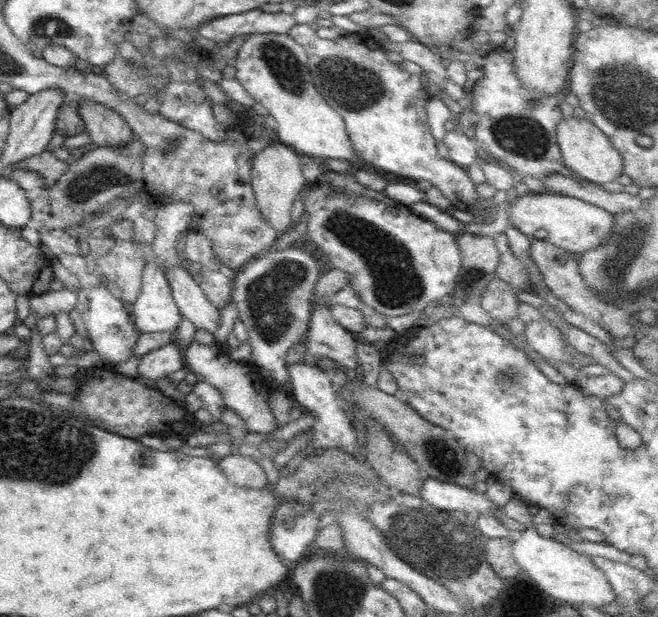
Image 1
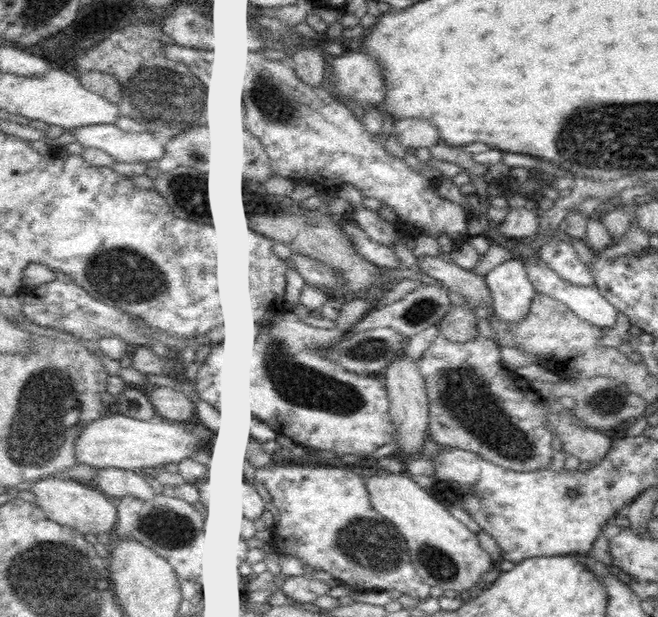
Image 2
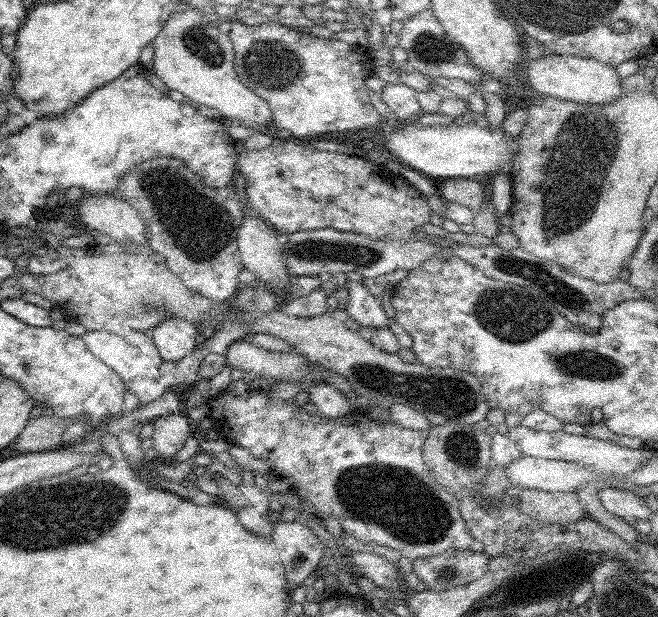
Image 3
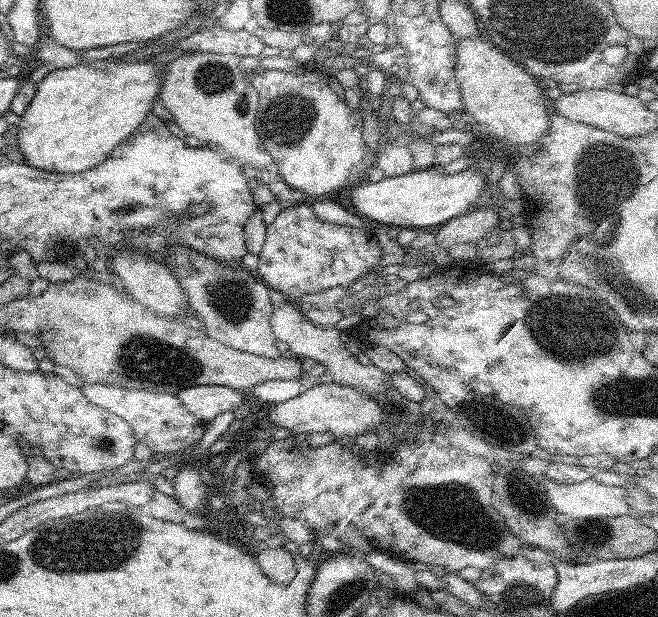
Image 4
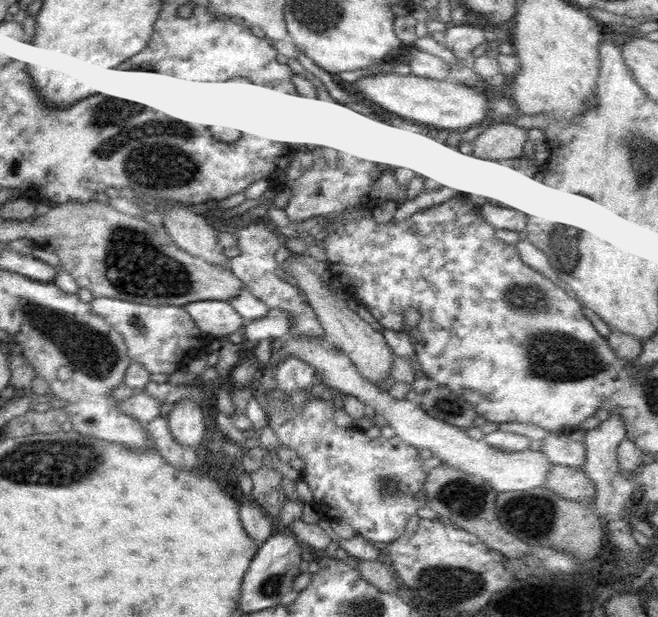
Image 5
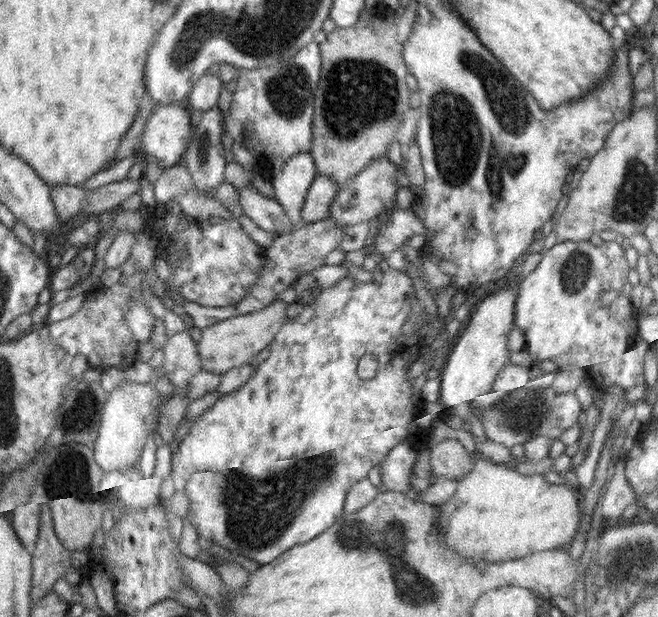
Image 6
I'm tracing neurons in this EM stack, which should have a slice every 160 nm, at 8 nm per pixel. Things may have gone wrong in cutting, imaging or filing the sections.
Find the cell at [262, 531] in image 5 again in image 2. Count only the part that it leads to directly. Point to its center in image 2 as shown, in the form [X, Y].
[412, 133]

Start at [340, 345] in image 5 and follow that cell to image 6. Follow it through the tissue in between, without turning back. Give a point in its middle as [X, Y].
[232, 342]

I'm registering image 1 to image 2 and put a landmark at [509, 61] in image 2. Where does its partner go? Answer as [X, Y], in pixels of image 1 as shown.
[119, 530]

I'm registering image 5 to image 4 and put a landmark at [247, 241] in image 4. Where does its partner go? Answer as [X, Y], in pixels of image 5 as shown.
[260, 166]

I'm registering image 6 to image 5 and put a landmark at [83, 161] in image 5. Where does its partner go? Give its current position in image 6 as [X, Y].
[450, 59]

